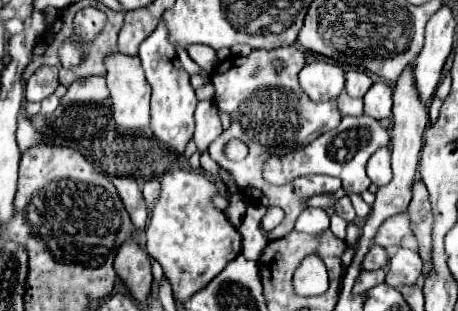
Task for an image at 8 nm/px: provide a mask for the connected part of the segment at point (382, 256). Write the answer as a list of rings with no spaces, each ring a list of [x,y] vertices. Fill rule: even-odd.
[[[373,244],[373,248],[369,248],[369,256],[365,256],[365,260],[361,262],[361,266],[365,270],[377,270],[377,268],[387,266],[387,262],[389,262],[387,250],[381,248],[381,246],[377,246],[377,244]]]

